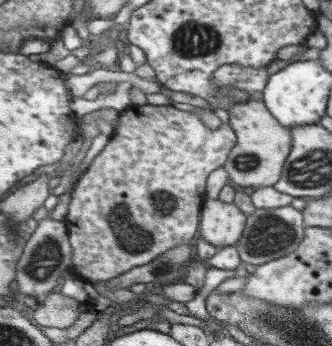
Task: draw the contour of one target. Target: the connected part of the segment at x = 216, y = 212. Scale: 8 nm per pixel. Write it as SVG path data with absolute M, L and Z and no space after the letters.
M209 199L204 202L204 208L200 212L198 234L207 244L216 248L232 246L243 232L245 219L246 214L235 204Z

